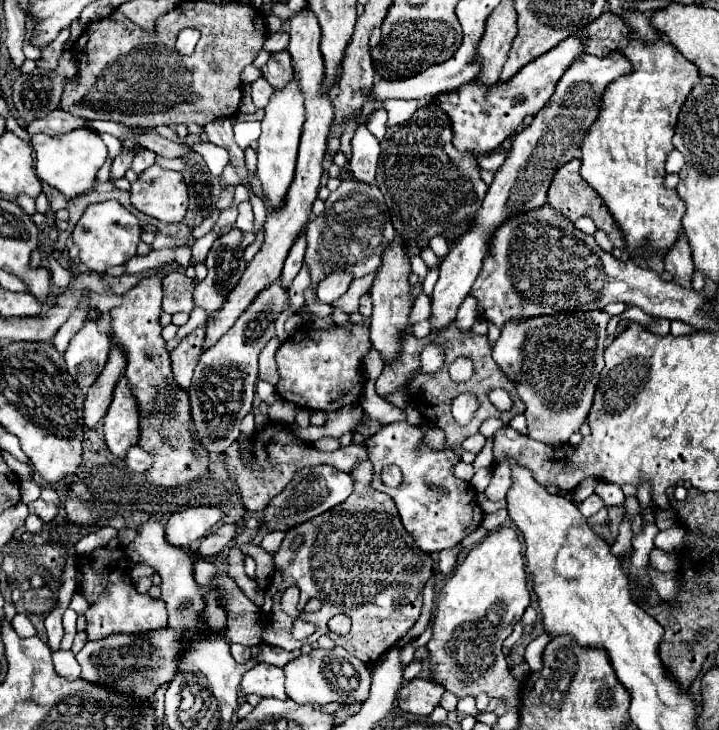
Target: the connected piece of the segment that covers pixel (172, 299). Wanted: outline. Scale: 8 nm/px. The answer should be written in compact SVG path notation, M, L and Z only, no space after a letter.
M171 272L163 278L163 312L191 312L195 308L193 290L197 280L187 278L183 272Z

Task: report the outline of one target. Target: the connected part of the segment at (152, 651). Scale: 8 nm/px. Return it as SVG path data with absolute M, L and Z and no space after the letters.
M171 628L161 632L147 632L147 636L133 636L133 634L117 634L107 636L97 642L87 642L83 650L77 654L77 662L81 664L81 678L89 682L105 684L107 688L121 690L133 696L153 698L153 692L159 684L171 682L177 670L177 636L173 636Z

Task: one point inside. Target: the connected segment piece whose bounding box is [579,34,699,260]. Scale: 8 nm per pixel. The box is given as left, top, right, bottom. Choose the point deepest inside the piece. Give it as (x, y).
(623, 160)

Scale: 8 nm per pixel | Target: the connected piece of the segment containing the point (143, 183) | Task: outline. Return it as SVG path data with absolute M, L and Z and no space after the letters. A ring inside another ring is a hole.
M157 164L141 172L131 184L131 204L163 222L181 222L187 212L187 200L183 176Z

